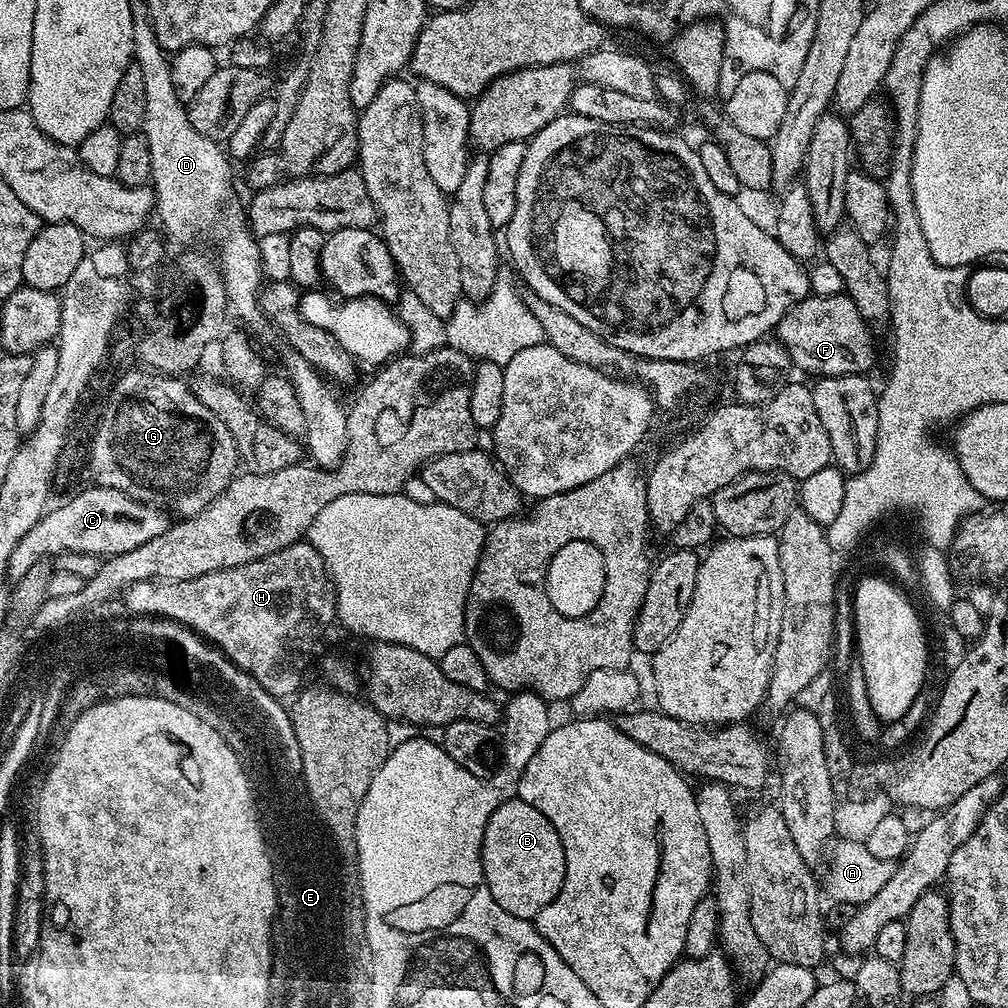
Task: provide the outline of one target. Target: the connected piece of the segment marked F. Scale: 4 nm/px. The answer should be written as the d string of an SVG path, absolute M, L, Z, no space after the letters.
M810 294L805 300L793 304L774 329L778 343L788 351L793 365L809 372L812 378L871 373L872 363L876 360L876 344L872 341L871 331L870 324L859 316L847 294L830 297Z

